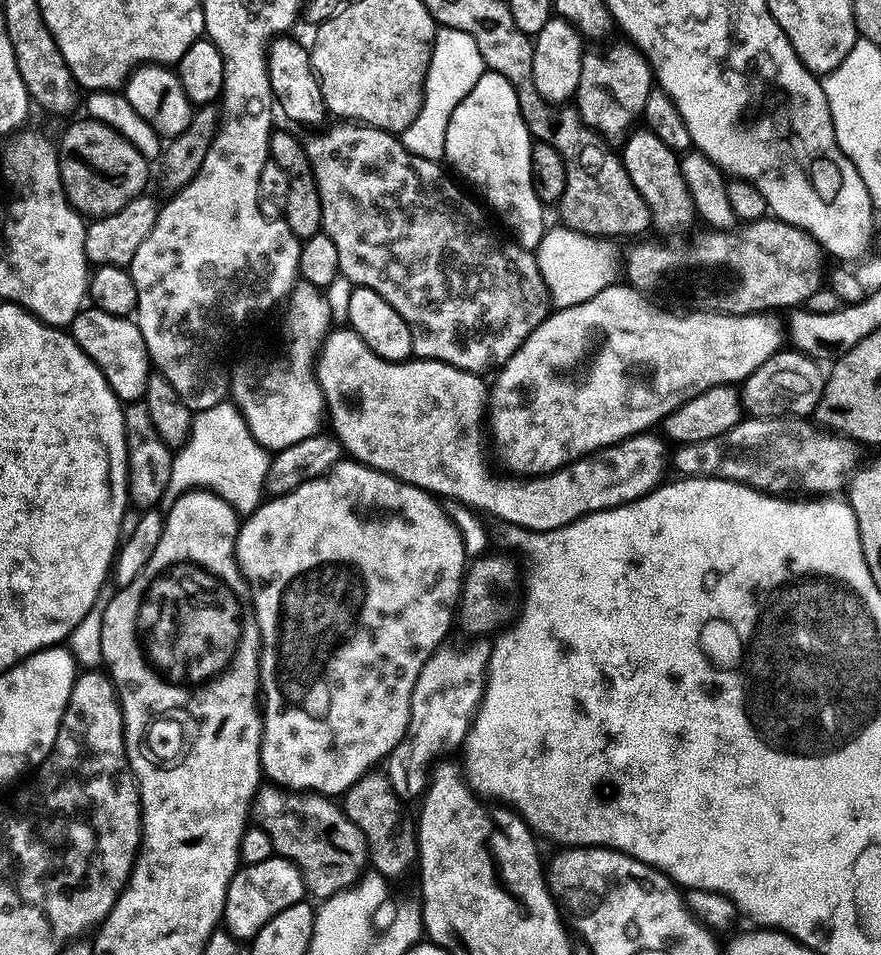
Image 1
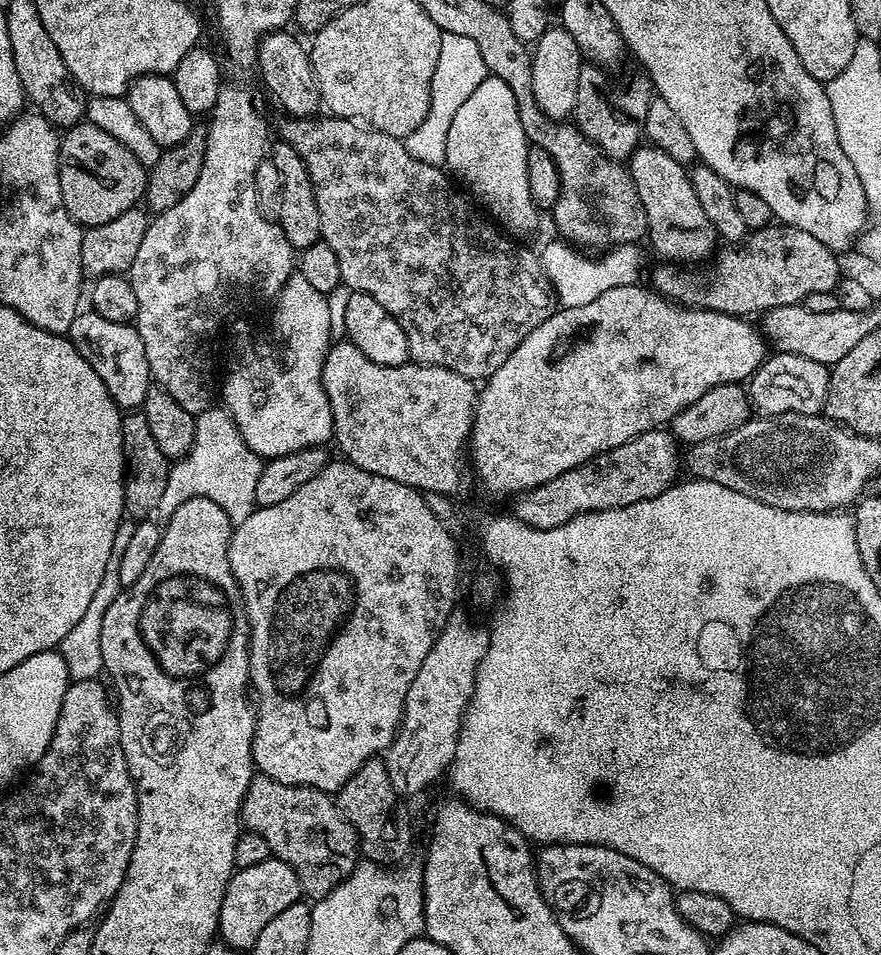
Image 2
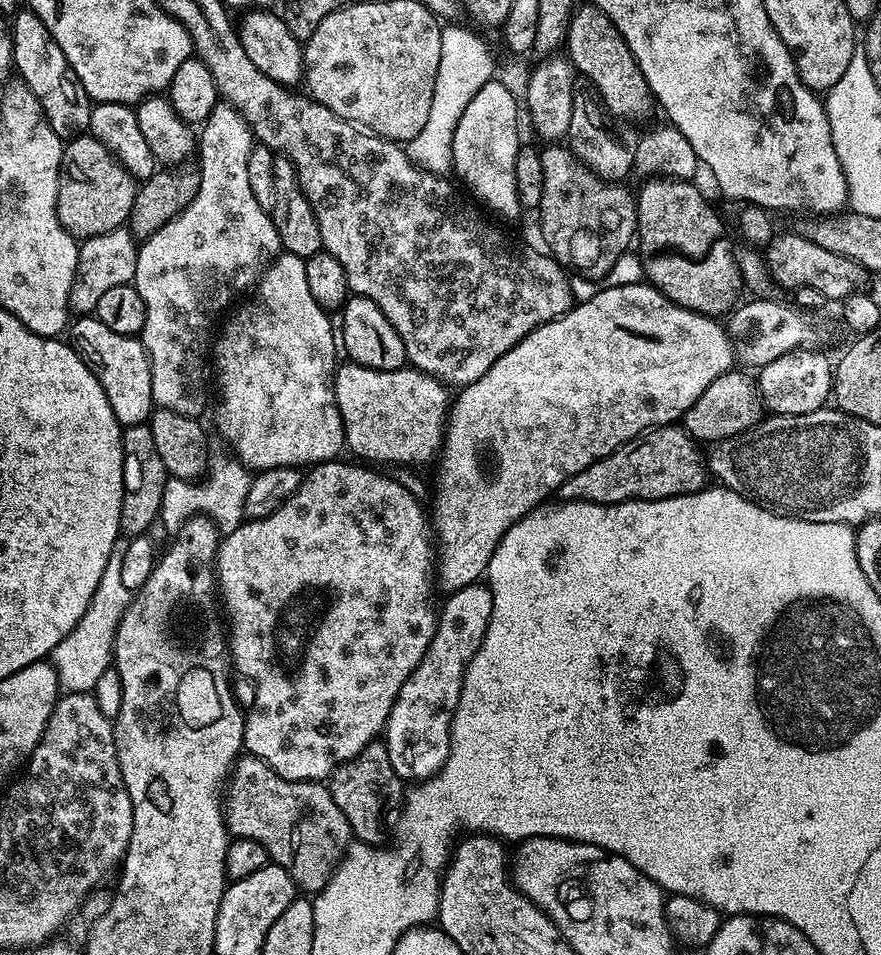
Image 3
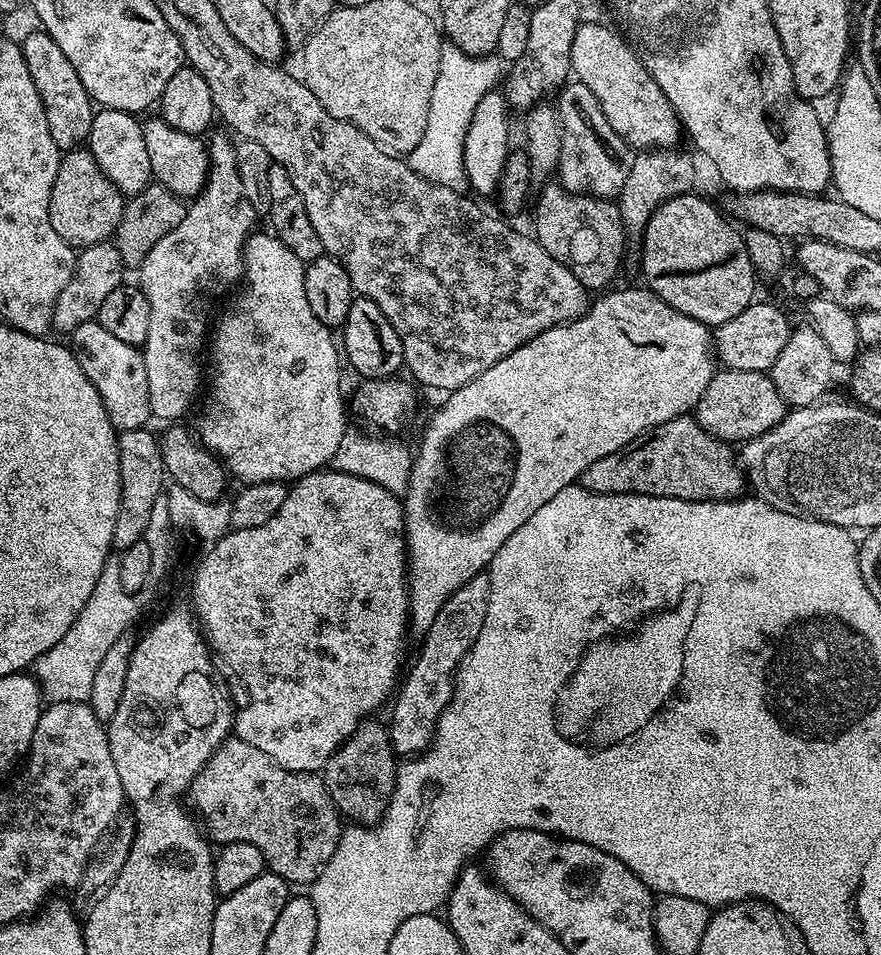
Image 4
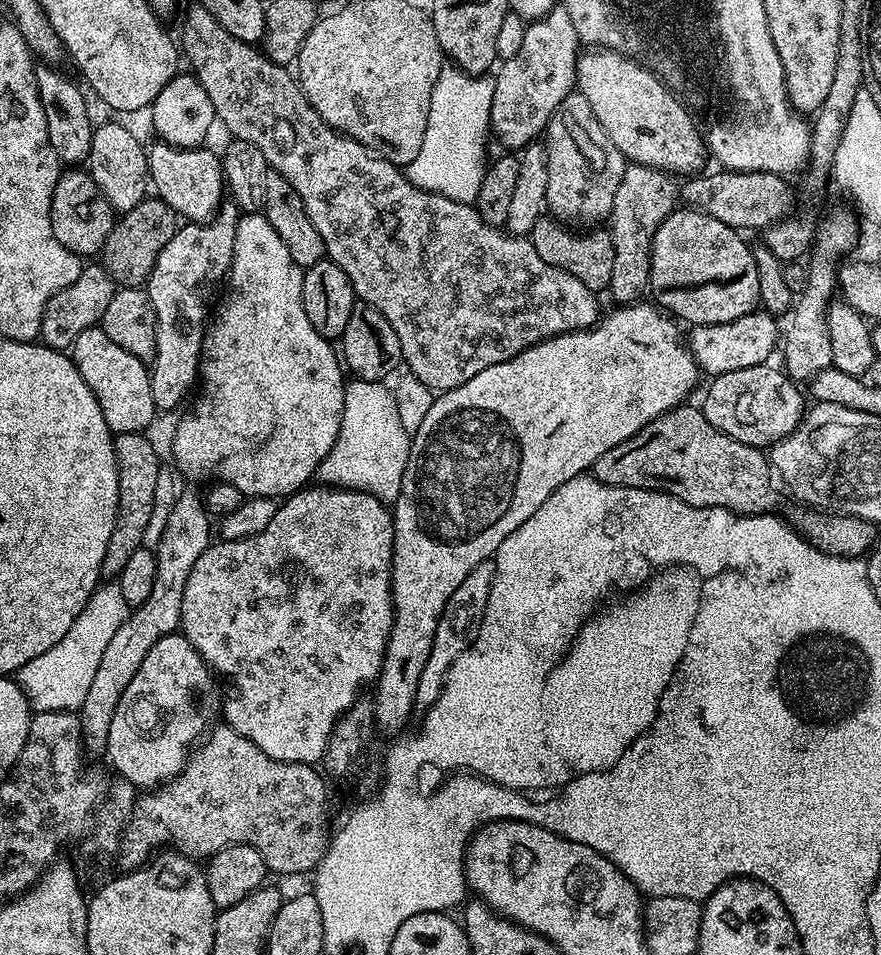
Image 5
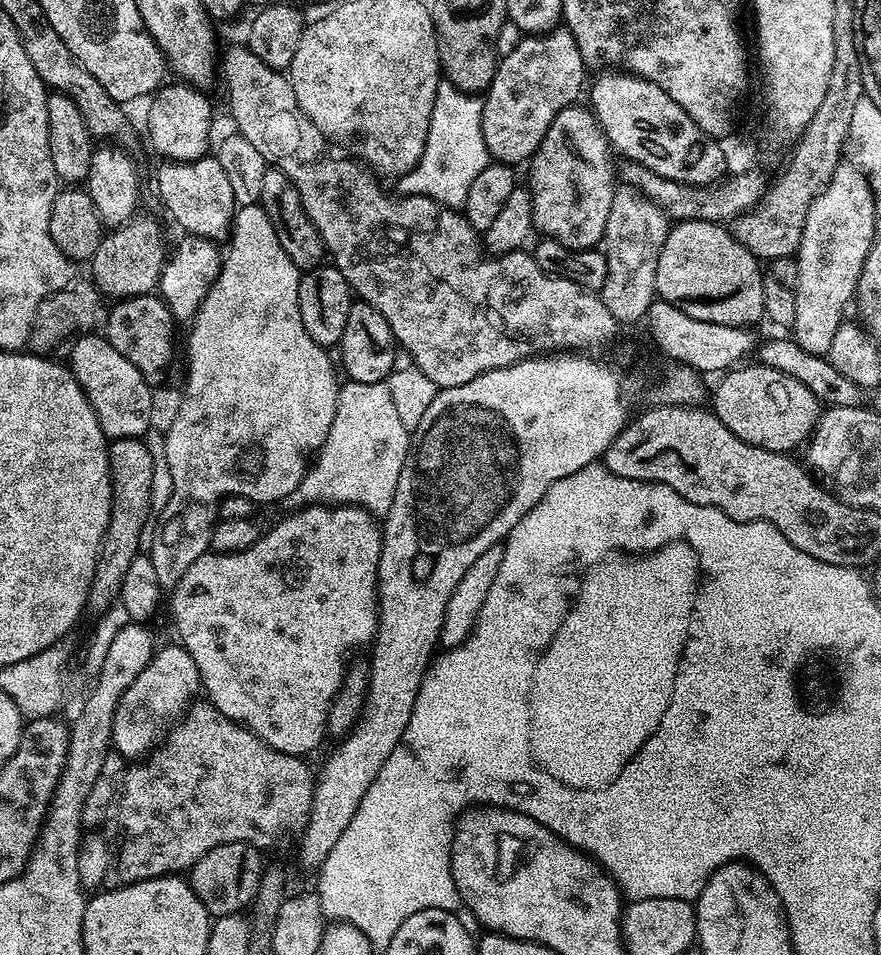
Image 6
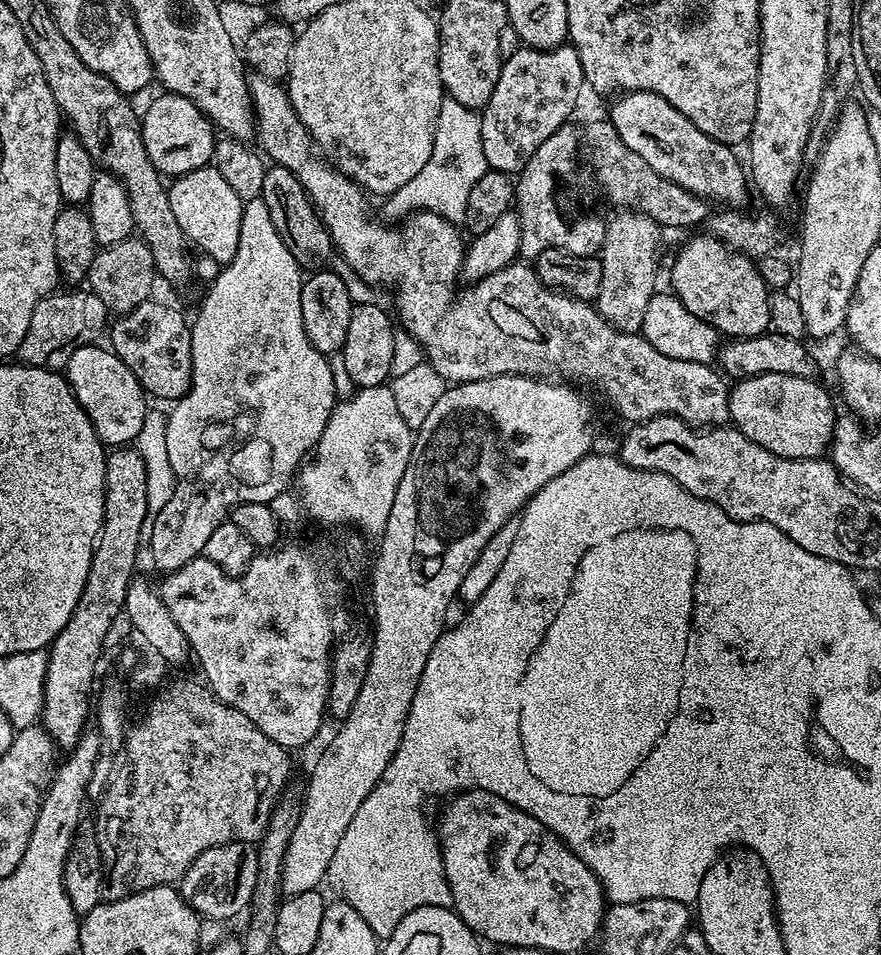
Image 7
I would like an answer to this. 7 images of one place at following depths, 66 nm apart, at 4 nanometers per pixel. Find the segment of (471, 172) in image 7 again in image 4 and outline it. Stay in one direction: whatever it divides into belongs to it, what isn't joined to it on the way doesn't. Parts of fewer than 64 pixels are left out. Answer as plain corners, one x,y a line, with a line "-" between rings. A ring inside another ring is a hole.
441,43
438,78
434,81
434,94
430,94
430,114
426,118
426,131
422,133
418,146
414,146
414,150
406,156
410,170
455,192
464,192
468,188
464,169
466,134
470,130
474,110
478,110
478,102
482,102
482,98
486,98
486,94
497,87
499,80
501,83
500,67
502,61
495,54
471,56
458,50
458,46

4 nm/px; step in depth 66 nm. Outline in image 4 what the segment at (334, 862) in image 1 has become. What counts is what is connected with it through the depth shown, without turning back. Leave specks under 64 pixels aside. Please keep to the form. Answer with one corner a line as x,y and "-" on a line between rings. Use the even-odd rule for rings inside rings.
235,738
223,740
216,753
194,778
186,796
190,804
192,799
191,807
202,821
209,841
220,846
234,842
250,842
250,846
258,846
258,850
262,850
264,855
267,871
278,874
292,886
310,886
315,882
318,874
322,874
322,870
330,862
340,841
342,817
326,790
323,775
286,770
278,766
278,762
262,754
262,750
250,746
250,742

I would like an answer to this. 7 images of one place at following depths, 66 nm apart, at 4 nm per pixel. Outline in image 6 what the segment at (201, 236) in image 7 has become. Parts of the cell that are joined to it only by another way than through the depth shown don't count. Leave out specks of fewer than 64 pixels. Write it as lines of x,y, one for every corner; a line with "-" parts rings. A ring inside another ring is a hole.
209,154
197,160
169,160
161,165
156,172
156,192
160,195
161,202
168,207
169,214
176,219
177,226
185,228
183,231
190,236
201,236
217,242
227,241
238,205
234,198
234,190
230,190
230,182
215,155

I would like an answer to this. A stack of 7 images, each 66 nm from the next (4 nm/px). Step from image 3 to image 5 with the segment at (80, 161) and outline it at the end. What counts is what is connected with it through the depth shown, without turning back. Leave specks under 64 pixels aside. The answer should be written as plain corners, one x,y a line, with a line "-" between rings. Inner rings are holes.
72,166
61,171
50,202
50,222
52,236
58,238
58,242
62,242
66,250
81,258
95,257
92,255
95,252
97,255
103,249
117,219
117,213
112,211
110,202
106,202
106,198
98,190
94,178
87,170
80,166

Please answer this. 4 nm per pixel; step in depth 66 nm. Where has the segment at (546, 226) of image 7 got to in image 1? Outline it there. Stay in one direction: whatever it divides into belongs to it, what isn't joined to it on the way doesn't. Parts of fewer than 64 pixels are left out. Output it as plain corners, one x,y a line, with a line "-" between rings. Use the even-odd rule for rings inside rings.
623,42
624,44
608,44
604,49
596,48
593,50
585,51
584,57
582,58
582,74
578,74
578,90
574,97
574,107
580,112
580,117
590,125
596,132
599,132
601,136
607,138
609,141
615,142
616,139
619,141
621,137
629,131
632,119
639,117
644,111
644,103
649,94
651,94
654,87
654,73
651,64
645,56
636,49
636,45
631,42

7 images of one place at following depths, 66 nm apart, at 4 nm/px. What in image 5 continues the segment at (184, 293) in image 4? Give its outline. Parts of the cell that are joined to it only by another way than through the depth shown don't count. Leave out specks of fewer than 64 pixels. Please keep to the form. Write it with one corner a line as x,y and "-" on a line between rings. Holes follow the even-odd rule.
224,202
211,220
181,223
174,238
162,246
162,254
158,254
148,275
146,291
156,315
156,354
150,361
150,390
154,390
157,409
178,407
197,383
200,350
210,316
207,300
229,275
234,234
241,215
234,203

